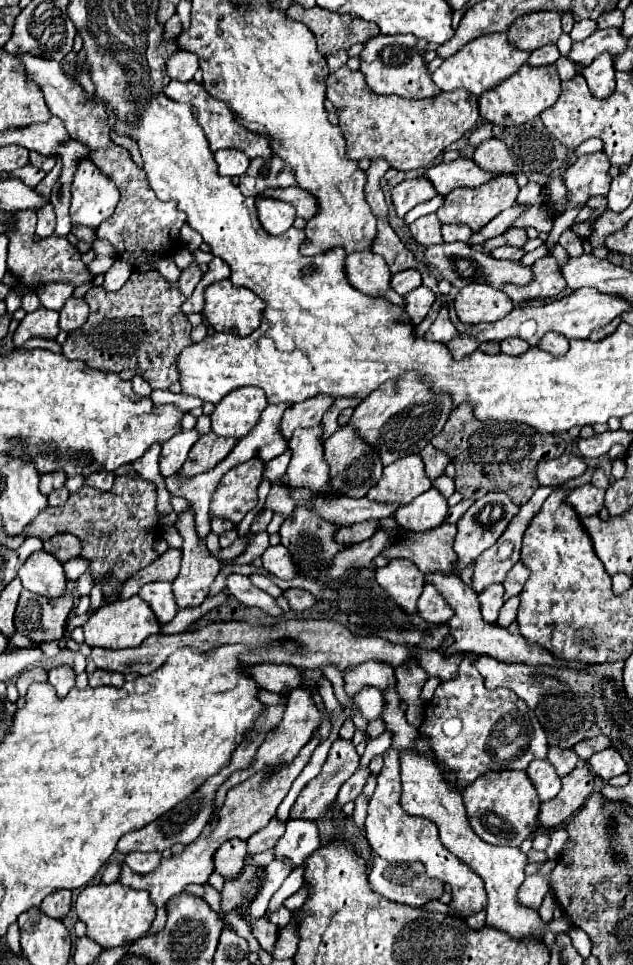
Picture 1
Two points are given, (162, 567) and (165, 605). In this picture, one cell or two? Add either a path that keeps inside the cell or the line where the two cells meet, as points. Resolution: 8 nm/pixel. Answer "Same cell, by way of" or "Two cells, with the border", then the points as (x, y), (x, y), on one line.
Two cells, with the border (138, 595), (139, 590), (143, 586), (146, 586), (147, 584), (162, 582), (172, 583)

